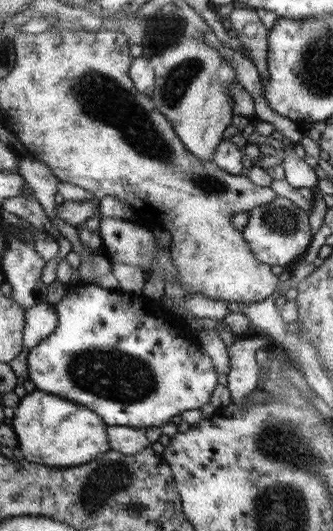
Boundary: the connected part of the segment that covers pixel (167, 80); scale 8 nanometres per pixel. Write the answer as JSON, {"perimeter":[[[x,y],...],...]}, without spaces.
{"perimeter":[[[184,34],[149,61],[155,72],[151,100],[171,121],[185,148],[200,160],[212,161],[216,147],[224,139],[224,129],[233,124],[232,99],[228,97],[228,90],[238,82],[232,65],[204,40]]]}

